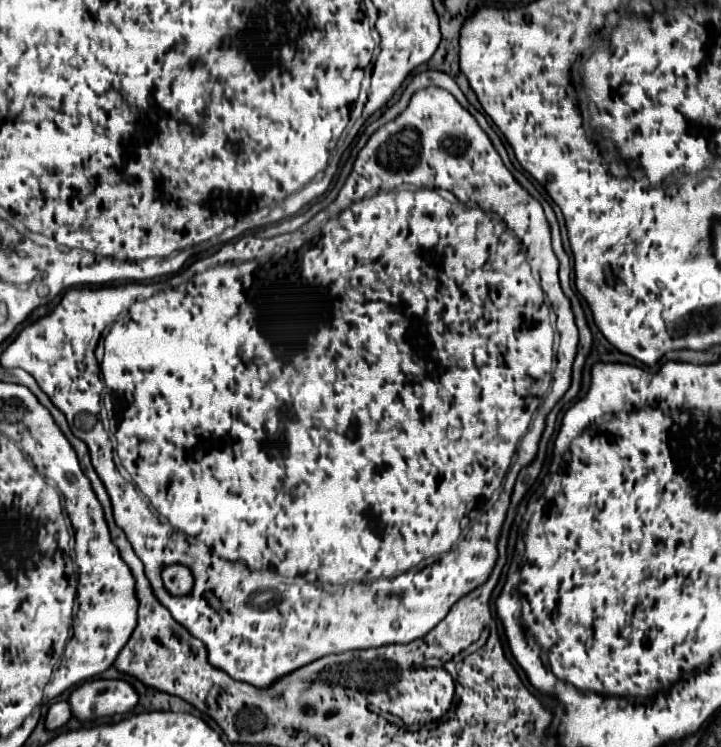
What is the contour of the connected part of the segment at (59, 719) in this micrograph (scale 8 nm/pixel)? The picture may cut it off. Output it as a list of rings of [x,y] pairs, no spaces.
[[[57,701],[49,707],[49,713],[45,717],[45,729],[47,731],[55,731],[59,727],[63,727],[67,721],[71,719],[71,709],[67,701]]]

